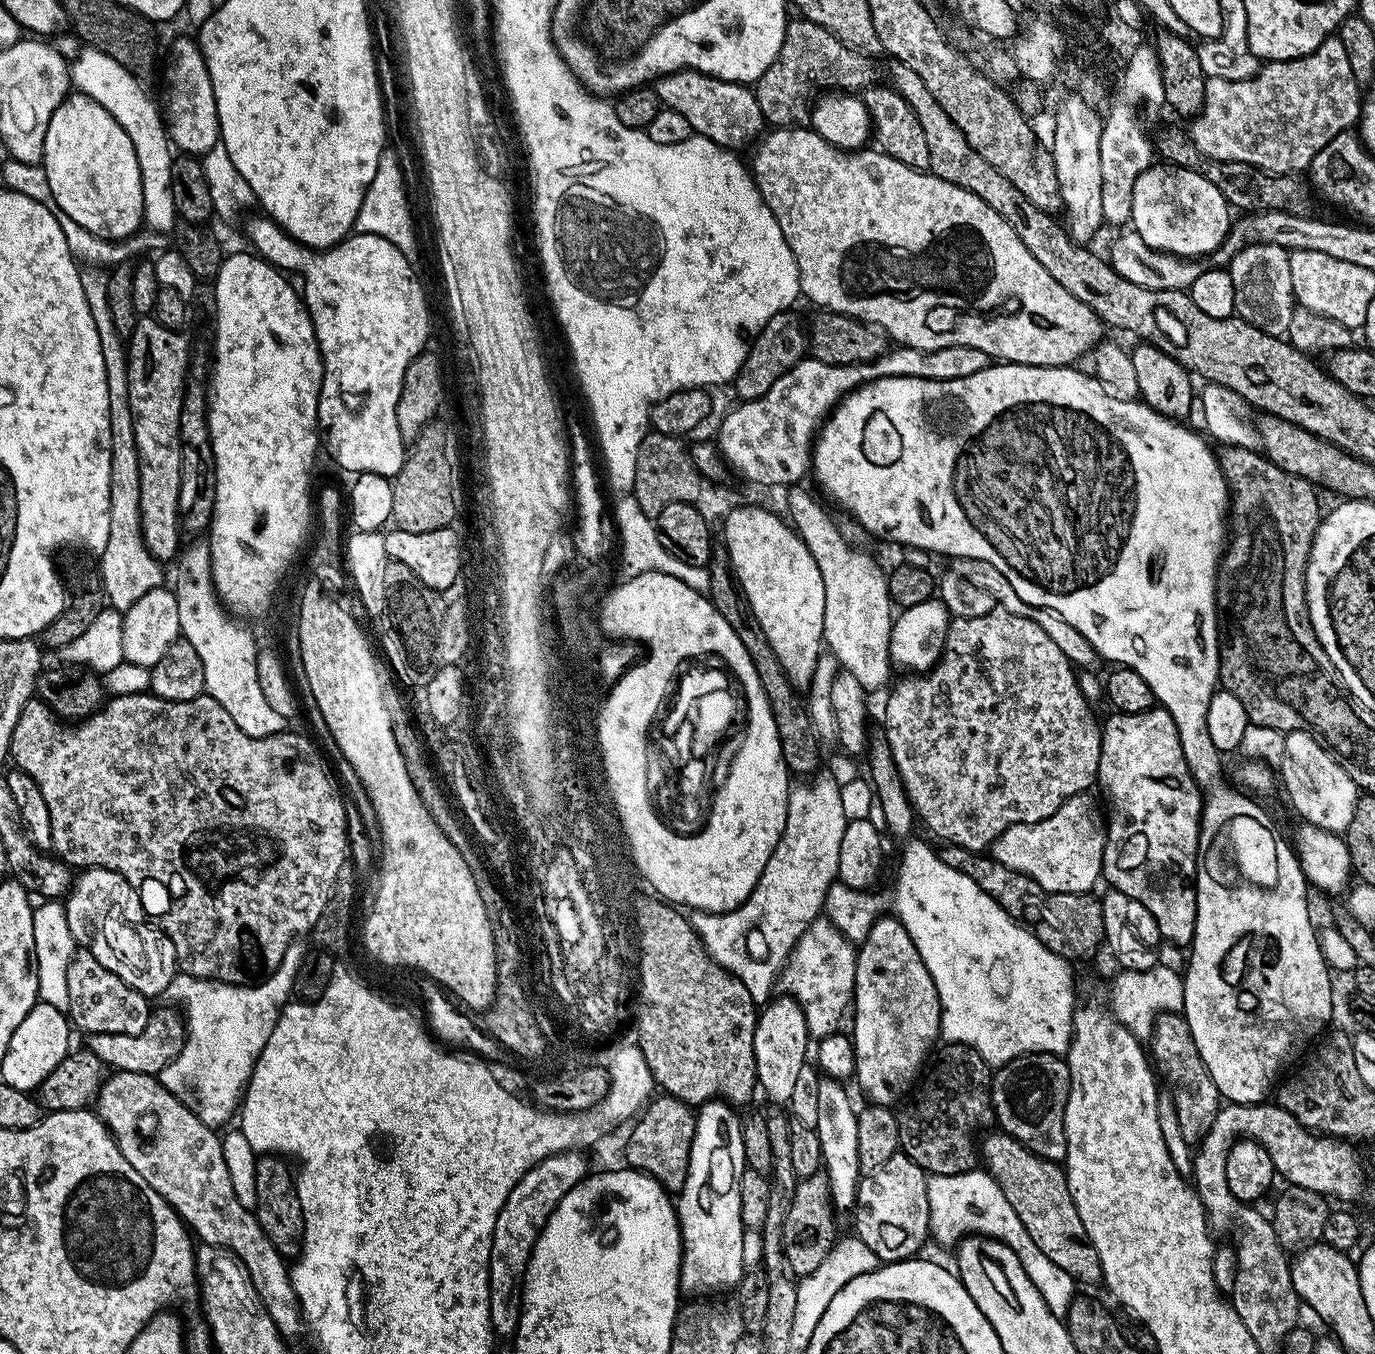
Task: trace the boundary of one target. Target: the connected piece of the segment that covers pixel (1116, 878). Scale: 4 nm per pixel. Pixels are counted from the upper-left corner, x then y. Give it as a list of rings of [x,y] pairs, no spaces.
[[[1153,706],[1146,712],[1138,714],[1126,714],[1116,712],[1108,721],[1103,721],[1102,735],[1100,738],[1100,765],[1096,771],[1099,787],[1108,791],[1108,808],[1106,812],[1106,831],[1108,841],[1104,847],[1104,871],[1103,879],[1109,880],[1115,891],[1126,894],[1134,902],[1146,906],[1150,914],[1160,923],[1160,935],[1165,941],[1179,946],[1191,945],[1196,929],[1196,858],[1200,851],[1200,814],[1202,811],[1202,793],[1194,782],[1190,770],[1186,766],[1186,758],[1182,754],[1182,742],[1178,738],[1178,730],[1174,718],[1166,709]]]

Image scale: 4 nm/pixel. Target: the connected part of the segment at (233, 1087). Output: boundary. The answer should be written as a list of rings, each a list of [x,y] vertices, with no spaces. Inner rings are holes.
[[[294,942],[286,950],[286,954],[282,958],[282,962],[278,966],[278,970],[274,970],[269,976],[264,977],[263,980],[253,983],[251,986],[247,984],[222,984],[214,980],[198,979],[192,975],[186,975],[184,973],[178,972],[176,976],[171,980],[170,986],[167,987],[164,993],[165,999],[169,999],[169,1003],[175,1004],[185,1004],[186,1010],[184,1009],[184,1018],[186,1021],[185,1027],[185,1037],[184,1044],[180,1048],[179,1054],[176,1055],[175,1059],[169,1061],[165,1064],[163,1070],[158,1074],[158,1079],[166,1090],[180,1094],[183,1093],[183,1088],[189,1088],[190,1091],[196,1095],[196,1104],[194,1103],[194,1110],[199,1116],[201,1122],[205,1124],[208,1128],[214,1128],[217,1130],[223,1129],[228,1119],[235,1117],[237,1115],[238,1109],[244,1099],[244,1089],[248,1086],[248,1080],[252,1076],[252,1067],[256,1064],[256,1059],[262,1054],[262,1050],[266,1046],[266,1042],[270,1038],[270,1034],[274,1030],[274,1026],[278,1022],[281,1012],[284,1010],[285,1004],[289,1003],[290,997],[293,995],[292,983],[294,978],[298,974],[298,966],[302,966],[302,958],[305,957],[307,947],[303,943]]]

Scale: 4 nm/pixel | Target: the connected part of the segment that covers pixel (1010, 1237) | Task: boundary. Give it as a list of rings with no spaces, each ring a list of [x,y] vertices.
[[[973,1170],[953,1176],[929,1175],[928,1227],[931,1239],[940,1244],[955,1245],[965,1234],[979,1234],[1011,1244],[1018,1262],[1022,1262],[1030,1282],[1041,1289],[1052,1313],[1061,1318],[1067,1317],[1068,1307],[1074,1299],[1074,1281],[1066,1270],[1054,1266],[1054,1262],[1050,1262],[1050,1258],[1046,1258],[1046,1254],[1042,1254],[1042,1250],[1038,1250],[1038,1246],[1034,1246],[1034,1242],[1025,1236],[1018,1214],[1014,1214],[1014,1206],[1006,1202],[998,1182],[987,1171]]]

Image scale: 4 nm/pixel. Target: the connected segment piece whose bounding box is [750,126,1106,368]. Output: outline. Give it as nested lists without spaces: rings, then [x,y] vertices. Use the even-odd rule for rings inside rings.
[[[776,126],[771,131],[755,145],[757,148],[752,156],[752,164],[750,160],[752,179],[755,180],[756,188],[762,194],[766,206],[770,206],[774,218],[778,218],[778,226],[782,226],[782,234],[790,246],[790,254],[794,254],[803,299],[817,304],[817,309],[837,312],[873,324],[887,334],[889,341],[906,348],[933,352],[946,346],[974,346],[974,350],[982,350],[993,361],[1029,364],[1039,368],[1075,365],[1080,356],[1091,353],[1096,345],[1101,343],[1103,336],[1100,335],[1106,332],[1106,328],[1096,317],[1096,312],[1090,310],[1086,302],[1078,302],[1078,298],[1074,298],[1070,290],[1058,286],[1058,282],[1050,278],[1046,266],[1042,266],[1042,262],[1038,262],[1038,258],[1034,258],[1034,254],[1030,254],[1026,246],[1022,246],[1022,238],[1014,234],[1014,226],[1010,226],[1010,222],[1006,222],[1006,218],[1002,218],[998,210],[986,206],[986,202],[982,202],[978,194],[933,176],[931,171],[906,166],[879,150],[844,151],[836,148],[808,126]]]

